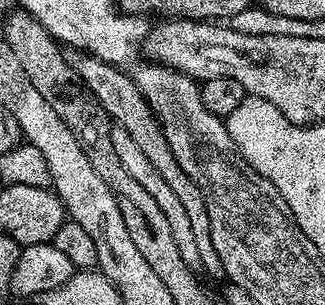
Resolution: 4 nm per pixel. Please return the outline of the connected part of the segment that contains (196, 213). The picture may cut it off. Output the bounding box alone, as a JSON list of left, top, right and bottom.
[66,49,224,280]

